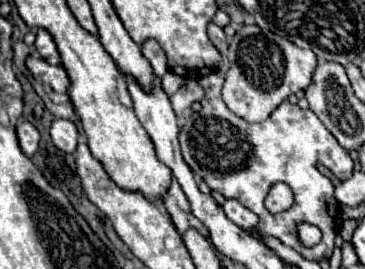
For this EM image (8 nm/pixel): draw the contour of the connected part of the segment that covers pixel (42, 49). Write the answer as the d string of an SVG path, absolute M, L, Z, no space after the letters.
M43 28L37 30L35 48L37 48L37 52L41 54L41 58L45 58L49 64L61 64L61 56L59 56L57 44L55 44L53 36L51 36L47 30L43 30Z

